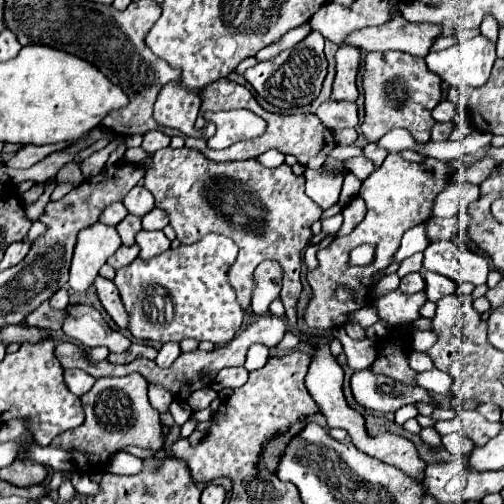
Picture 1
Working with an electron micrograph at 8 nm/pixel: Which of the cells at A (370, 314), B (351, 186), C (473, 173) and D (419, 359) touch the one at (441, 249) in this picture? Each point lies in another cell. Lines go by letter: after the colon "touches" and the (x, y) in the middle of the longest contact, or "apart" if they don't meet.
A: apart
B: apart
C: apart
D: apart

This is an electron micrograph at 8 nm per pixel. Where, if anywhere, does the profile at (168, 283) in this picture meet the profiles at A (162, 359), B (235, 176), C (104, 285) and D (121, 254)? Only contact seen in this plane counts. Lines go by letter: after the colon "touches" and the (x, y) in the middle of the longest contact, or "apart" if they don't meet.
A: touches (170, 341)
B: touches (230, 267)
C: touches (121, 301)
D: touches (127, 264)

